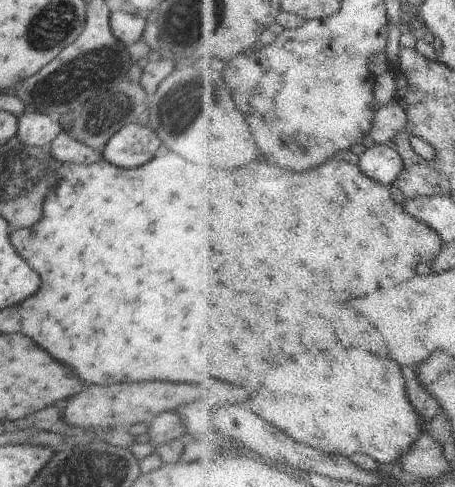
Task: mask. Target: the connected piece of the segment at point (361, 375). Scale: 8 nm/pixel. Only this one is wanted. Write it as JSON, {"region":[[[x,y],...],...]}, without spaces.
{"region":[[[351,348],[339,354],[307,352],[293,356],[293,360],[277,366],[275,374],[269,374],[267,382],[253,398],[253,410],[297,442],[313,446],[325,454],[349,457],[361,452],[388,464],[398,465],[428,431],[425,430],[427,420],[415,410],[413,404],[409,406],[407,378],[403,376],[401,364],[393,358],[371,354],[365,348]]]}

